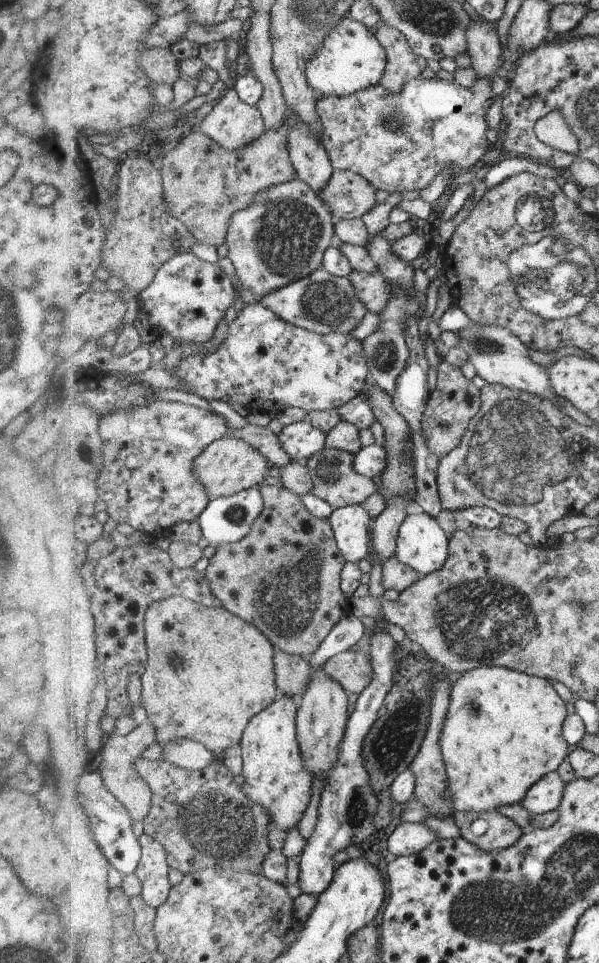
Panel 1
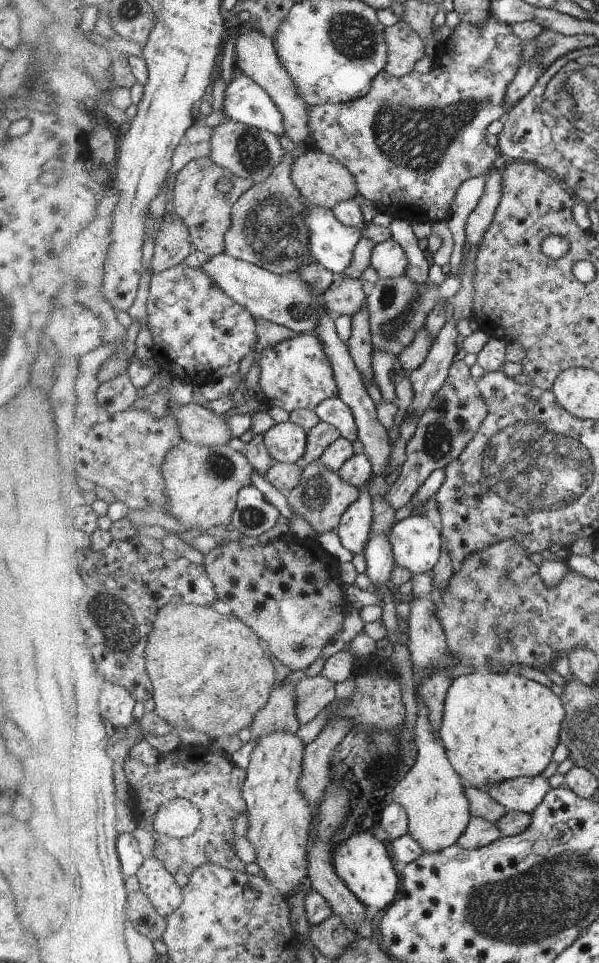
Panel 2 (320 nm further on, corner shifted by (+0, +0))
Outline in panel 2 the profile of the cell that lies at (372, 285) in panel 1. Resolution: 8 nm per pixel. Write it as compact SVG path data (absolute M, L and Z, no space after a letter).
M345 275L336 276L328 290L322 294L324 308L333 316L348 315L351 317L363 307L366 294L362 289L360 279L353 279Z

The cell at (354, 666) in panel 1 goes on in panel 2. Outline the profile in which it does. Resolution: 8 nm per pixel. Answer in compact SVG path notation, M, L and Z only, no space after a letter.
M321 674L312 678L304 677L298 682L297 711L302 725L310 724L316 715L336 698L335 684Z

